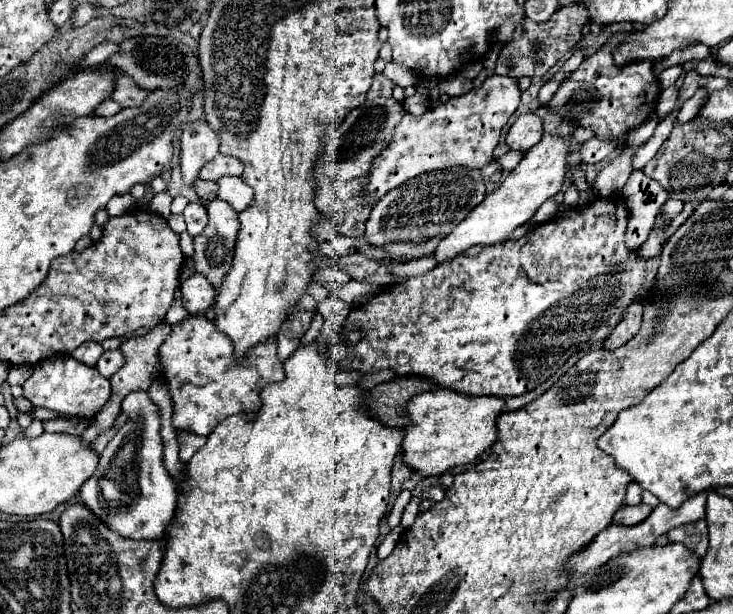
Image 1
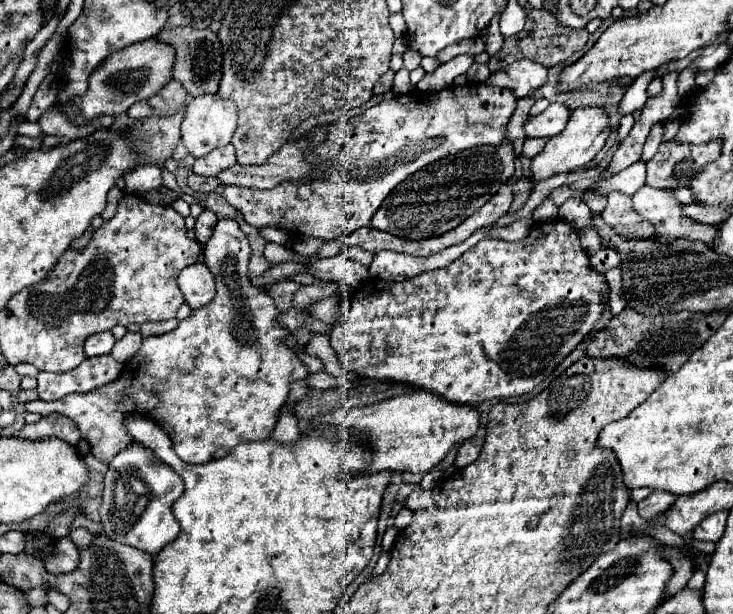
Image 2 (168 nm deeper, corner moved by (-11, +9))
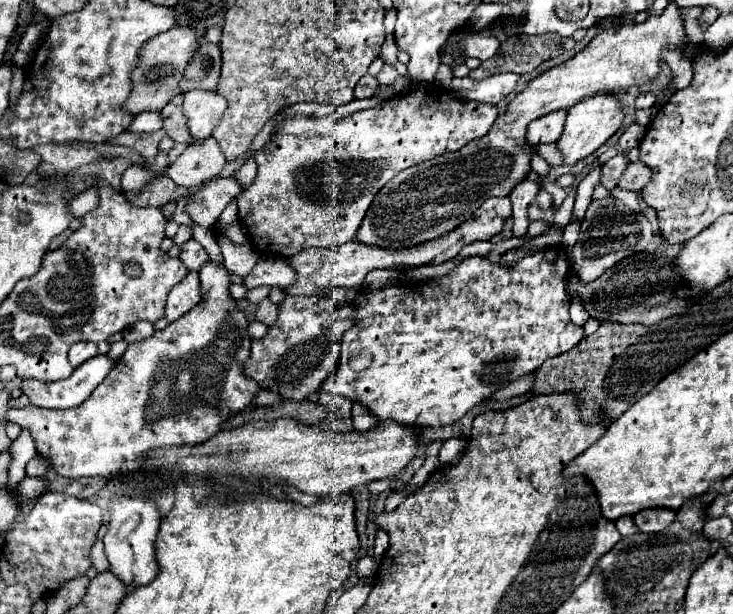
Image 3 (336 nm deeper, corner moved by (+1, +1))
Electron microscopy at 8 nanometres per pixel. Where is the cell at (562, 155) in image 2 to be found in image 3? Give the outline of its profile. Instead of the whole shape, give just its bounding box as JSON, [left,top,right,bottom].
[556,94,624,166]

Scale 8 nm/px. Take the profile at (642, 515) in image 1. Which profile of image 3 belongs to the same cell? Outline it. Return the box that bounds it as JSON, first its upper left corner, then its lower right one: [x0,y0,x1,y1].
[634,508,676,534]

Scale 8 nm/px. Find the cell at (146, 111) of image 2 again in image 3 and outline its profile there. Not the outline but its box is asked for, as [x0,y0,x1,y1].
[128,112,162,132]

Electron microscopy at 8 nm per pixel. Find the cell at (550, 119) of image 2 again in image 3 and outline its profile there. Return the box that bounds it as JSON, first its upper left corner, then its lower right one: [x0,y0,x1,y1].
[526,110,566,146]

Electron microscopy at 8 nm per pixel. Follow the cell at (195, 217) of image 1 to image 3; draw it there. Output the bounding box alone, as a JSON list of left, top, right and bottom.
[180,238,208,270]

